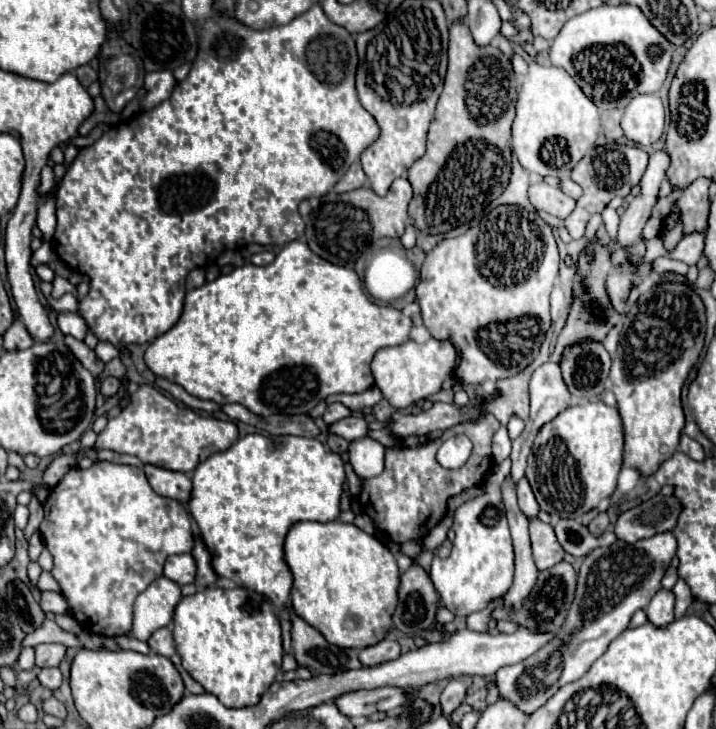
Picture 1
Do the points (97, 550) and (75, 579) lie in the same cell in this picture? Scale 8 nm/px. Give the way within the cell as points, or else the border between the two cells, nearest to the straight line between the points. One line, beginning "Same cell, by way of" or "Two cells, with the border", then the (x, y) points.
Same cell, by way of (83, 563)

